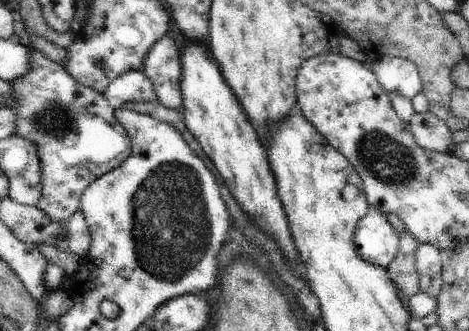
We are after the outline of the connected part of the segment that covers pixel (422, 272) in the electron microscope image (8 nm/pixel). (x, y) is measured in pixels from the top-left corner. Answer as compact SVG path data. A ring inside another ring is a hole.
M419 244L415 253L415 268L419 277L419 291L421 293L434 293L432 299L441 289L443 277L440 261L440 249L430 244Z

